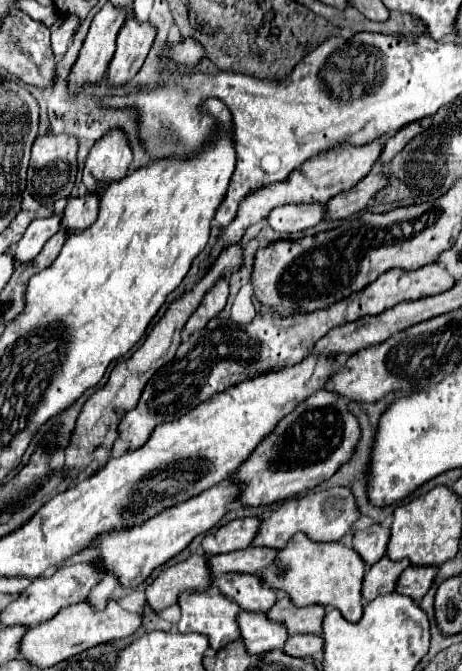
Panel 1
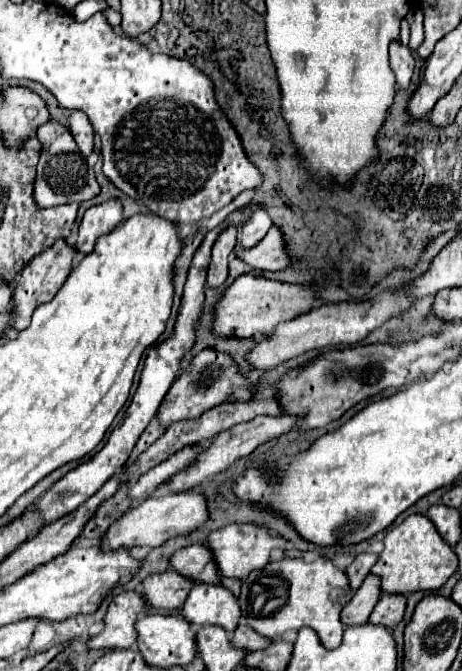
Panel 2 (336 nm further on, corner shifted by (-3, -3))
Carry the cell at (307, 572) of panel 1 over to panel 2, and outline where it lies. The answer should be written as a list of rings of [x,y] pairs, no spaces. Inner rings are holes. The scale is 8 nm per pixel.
[[[284,557],[280,561],[268,563],[264,569],[252,571],[248,579],[242,581],[242,593],[238,597],[242,615],[256,633],[276,639],[282,635],[282,631],[308,625],[318,633],[324,647],[328,649],[336,649],[342,643],[344,623],[340,619],[340,611],[350,599],[352,591],[348,575],[324,557],[310,563],[298,557]],[[274,577],[282,579],[286,585],[276,585]]]

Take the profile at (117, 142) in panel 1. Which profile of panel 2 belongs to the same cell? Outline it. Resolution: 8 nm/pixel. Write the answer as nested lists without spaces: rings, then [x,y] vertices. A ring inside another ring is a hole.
[[[108,199],[106,203],[94,205],[84,213],[84,219],[78,229],[78,241],[76,249],[82,253],[90,253],[94,249],[94,243],[100,235],[110,233],[120,221],[124,219],[122,215],[122,203],[116,199]]]

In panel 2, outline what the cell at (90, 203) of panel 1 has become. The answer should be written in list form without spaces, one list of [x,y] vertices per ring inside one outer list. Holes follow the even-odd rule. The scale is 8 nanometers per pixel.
[[[58,239],[58,243],[54,243],[54,247],[48,247],[46,251],[38,253],[22,271],[20,271],[20,281],[16,279],[14,283],[14,327],[16,329],[24,329],[28,323],[30,323],[30,317],[32,317],[32,311],[50,301],[58,289],[62,287],[62,283],[66,281],[66,277],[70,275],[72,267],[74,267],[74,259],[78,255],[78,249],[70,243],[66,243],[64,239]]]

